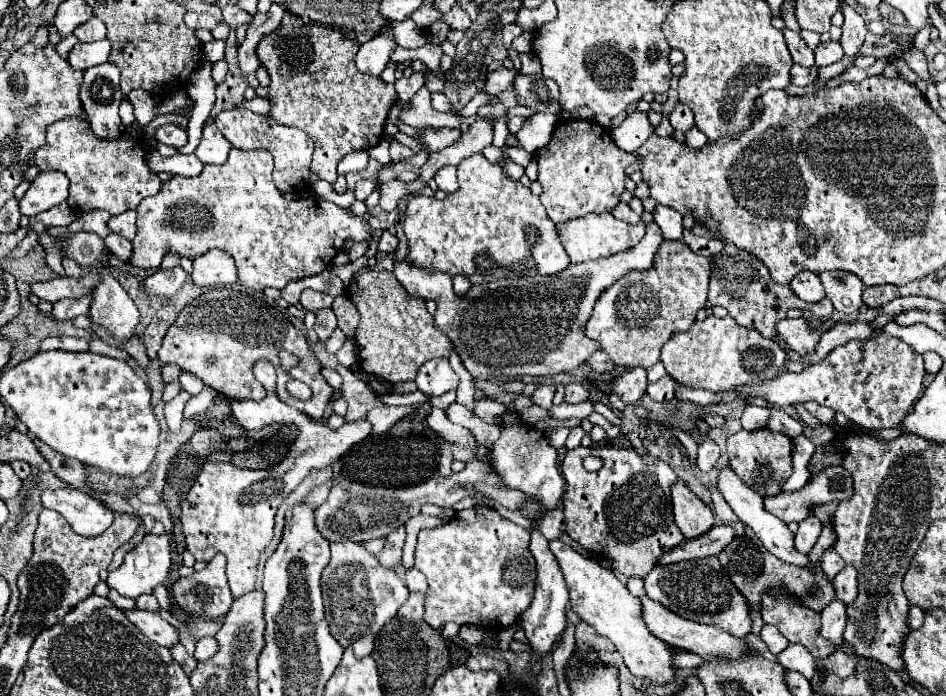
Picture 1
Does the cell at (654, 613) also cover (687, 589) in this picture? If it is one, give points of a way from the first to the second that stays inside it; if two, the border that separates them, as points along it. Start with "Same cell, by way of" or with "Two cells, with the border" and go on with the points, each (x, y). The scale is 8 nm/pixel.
Two cells, with the border (645, 594), (685, 619), (715, 626), (717, 629), (730, 633), (733, 637), (744, 639)

